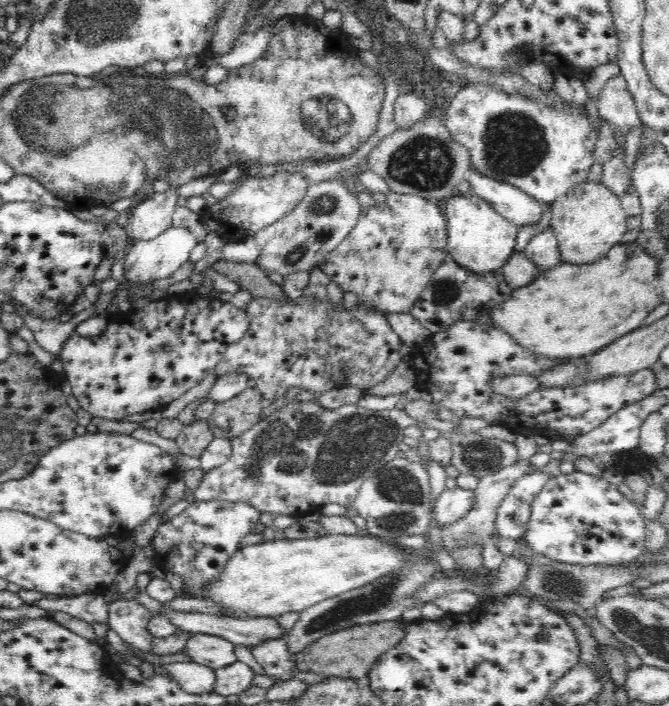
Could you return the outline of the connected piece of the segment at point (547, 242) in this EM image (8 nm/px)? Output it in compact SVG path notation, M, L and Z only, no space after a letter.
M550 225L544 231L537 231L530 238L530 242L528 242L523 253L540 271L550 270L553 266L562 263L557 242L558 239Z

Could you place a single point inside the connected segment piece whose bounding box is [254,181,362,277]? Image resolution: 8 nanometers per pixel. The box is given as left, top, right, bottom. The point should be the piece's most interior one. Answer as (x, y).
(297, 242)

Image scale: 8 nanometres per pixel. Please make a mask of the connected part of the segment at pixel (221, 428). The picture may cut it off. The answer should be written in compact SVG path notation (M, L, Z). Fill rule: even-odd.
M248 388L231 400L218 403L207 420L215 438L234 440L261 422L265 403L254 388Z

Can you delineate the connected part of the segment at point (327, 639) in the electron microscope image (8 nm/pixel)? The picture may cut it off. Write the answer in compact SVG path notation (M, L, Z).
M384 621L372 624L356 624L352 628L337 630L322 636L293 656L296 671L315 672L322 676L359 679L369 674L372 666L391 647L395 647L406 634L408 623Z

